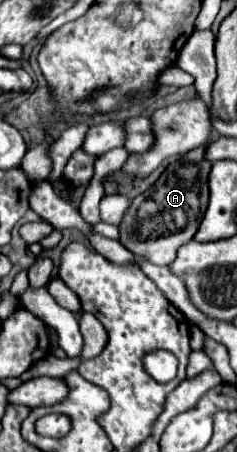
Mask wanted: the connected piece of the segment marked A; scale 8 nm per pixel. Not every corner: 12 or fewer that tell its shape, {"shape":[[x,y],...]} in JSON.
{"shape":[[207,147],[133,199],[119,241],[171,265],[207,209]]}

